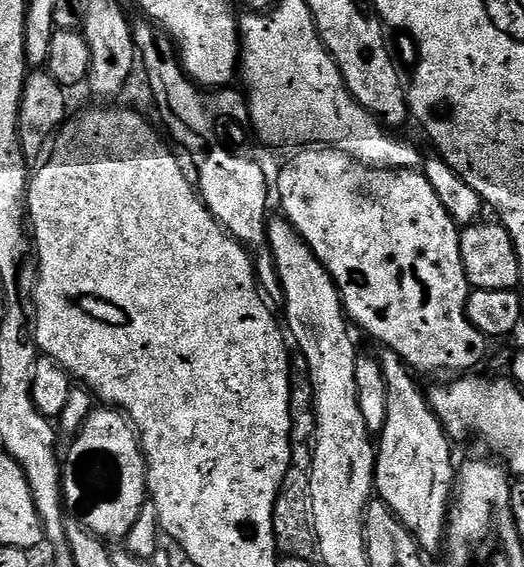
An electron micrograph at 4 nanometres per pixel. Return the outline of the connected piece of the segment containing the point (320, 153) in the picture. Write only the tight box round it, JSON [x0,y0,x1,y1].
[279,145,488,373]

